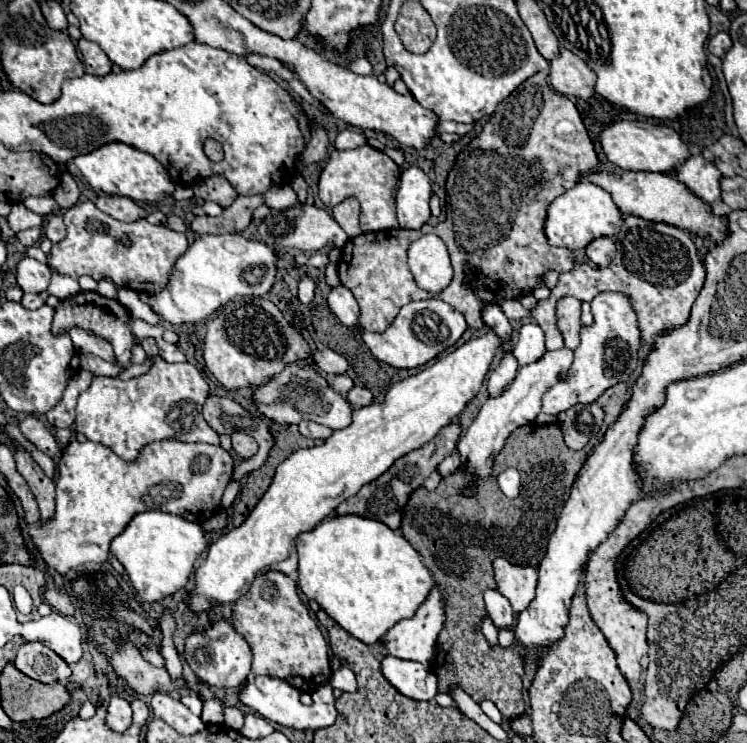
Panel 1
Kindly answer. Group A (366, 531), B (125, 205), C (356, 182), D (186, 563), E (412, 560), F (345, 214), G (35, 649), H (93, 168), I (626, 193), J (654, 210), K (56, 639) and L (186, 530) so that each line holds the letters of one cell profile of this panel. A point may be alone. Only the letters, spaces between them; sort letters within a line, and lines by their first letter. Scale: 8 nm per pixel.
A E
B
C
D L
F
G
H
I J
K

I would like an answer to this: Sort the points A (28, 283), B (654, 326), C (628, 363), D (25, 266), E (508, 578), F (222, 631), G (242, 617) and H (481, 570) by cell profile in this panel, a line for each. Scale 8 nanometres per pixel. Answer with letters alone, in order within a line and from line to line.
A D
B
C
E
F
G
H

